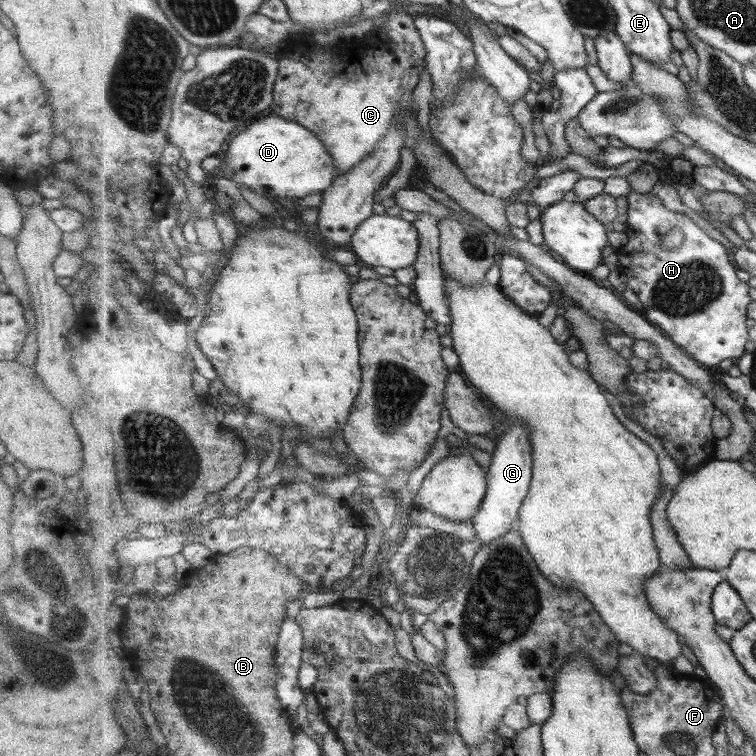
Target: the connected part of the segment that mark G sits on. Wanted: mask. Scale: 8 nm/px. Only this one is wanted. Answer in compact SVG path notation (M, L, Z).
M515 425L509 433L504 434L496 446L496 452L488 469L488 490L482 508L472 518L476 538L482 544L491 544L517 527L522 504L530 494L533 485L533 445L531 431L523 425Z

